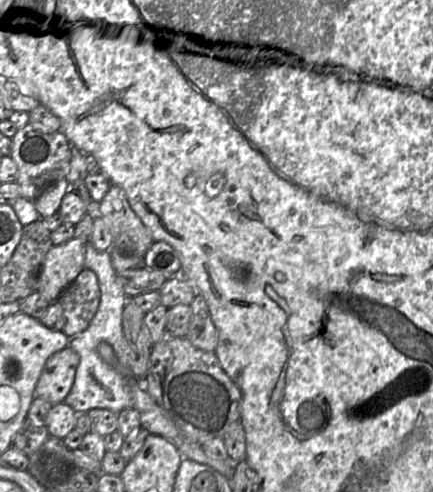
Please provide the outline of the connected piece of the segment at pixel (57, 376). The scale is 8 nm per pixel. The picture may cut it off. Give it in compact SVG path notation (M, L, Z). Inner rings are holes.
M70 346L50 356L37 381L35 396L53 405L63 403L73 385L79 362L79 354Z

